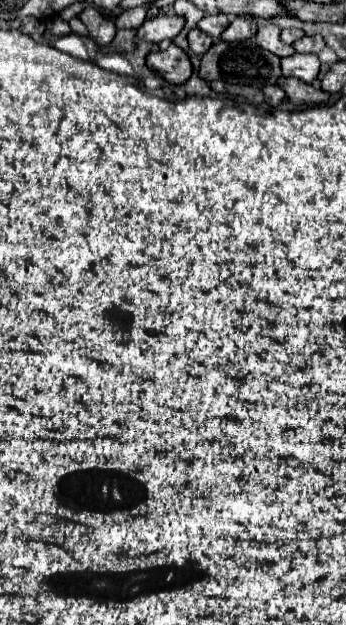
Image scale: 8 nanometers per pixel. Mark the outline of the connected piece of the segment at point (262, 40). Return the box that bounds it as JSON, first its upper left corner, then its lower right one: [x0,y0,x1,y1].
[255,24,295,58]

